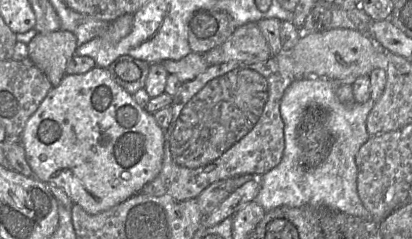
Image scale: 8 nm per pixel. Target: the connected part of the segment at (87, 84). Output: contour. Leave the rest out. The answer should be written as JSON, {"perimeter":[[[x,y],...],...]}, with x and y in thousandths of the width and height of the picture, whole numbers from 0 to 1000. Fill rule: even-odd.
{"perimeter":[[[233,276],[201,310],[170,314],[160,305],[146,351],[126,364],[92,456],[68,498],[49,573],[49,590],[61,623],[63,669],[80,711],[80,732],[107,766],[129,766],[155,791],[180,854],[197,862],[218,895],[238,895],[265,879],[335,812],[354,770],[374,753],[393,703],[398,586],[400,544],[381,519],[371,477],[342,448],[325,418],[323,397],[274,335],[262,285],[245,285],[240,276]]]}

